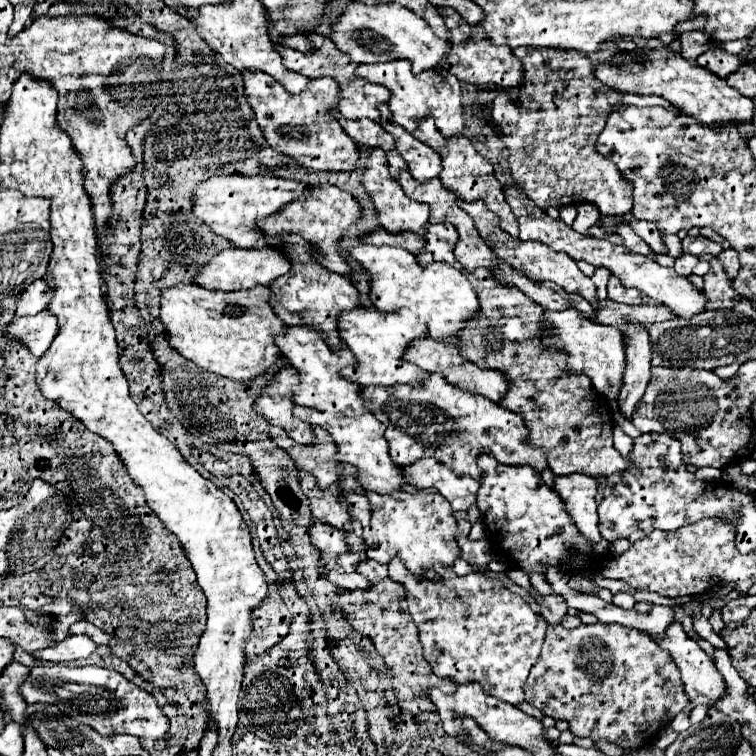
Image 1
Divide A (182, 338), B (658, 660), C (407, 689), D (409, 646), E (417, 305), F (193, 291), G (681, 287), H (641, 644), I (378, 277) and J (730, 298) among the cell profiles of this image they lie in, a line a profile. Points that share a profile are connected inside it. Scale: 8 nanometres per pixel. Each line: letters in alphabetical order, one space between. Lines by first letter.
A F
B H
C D
E I
G
J

